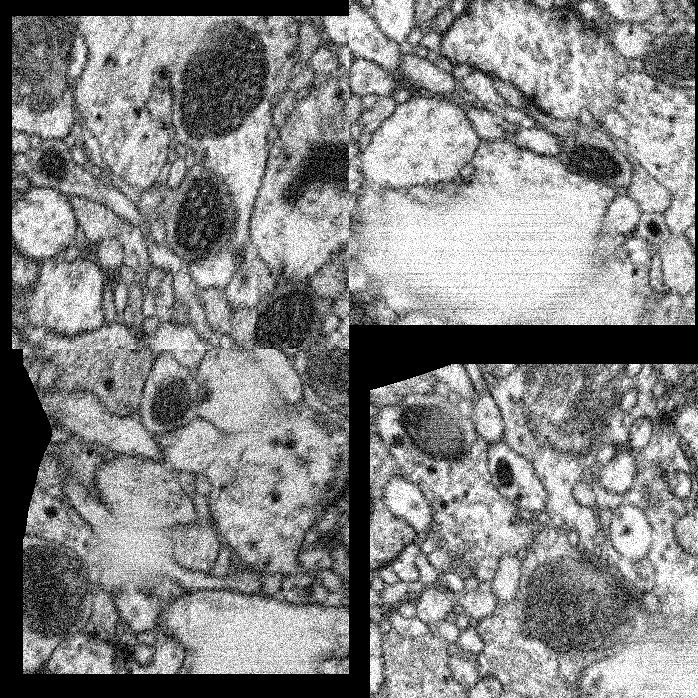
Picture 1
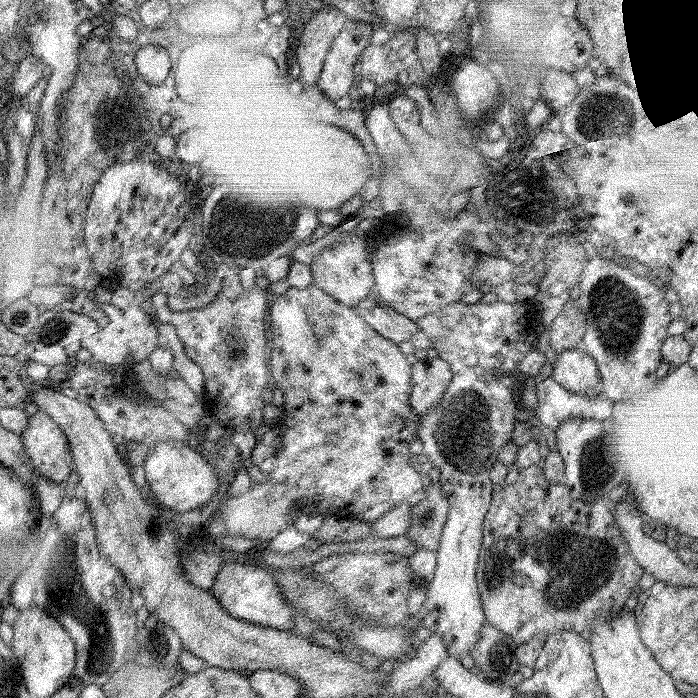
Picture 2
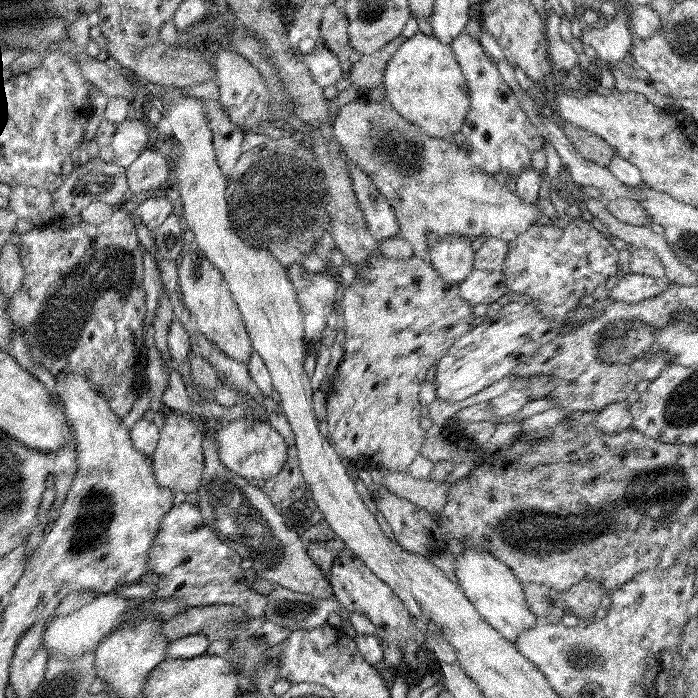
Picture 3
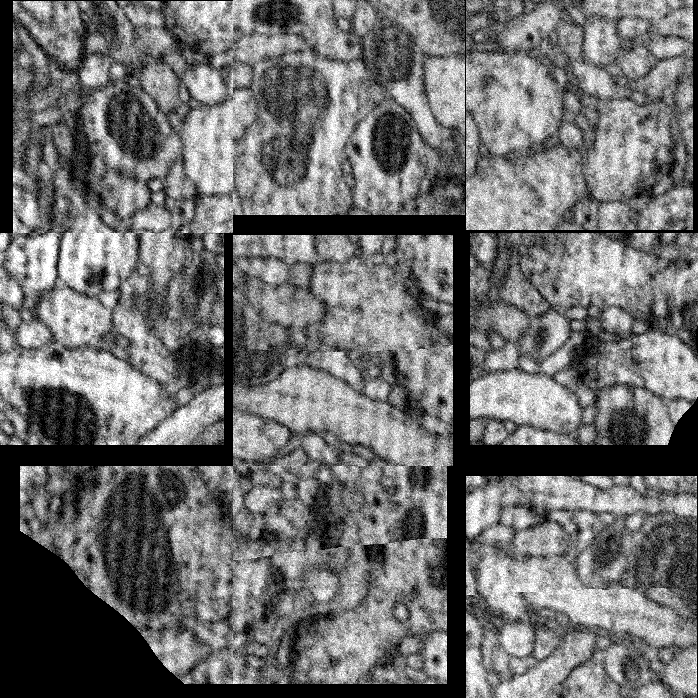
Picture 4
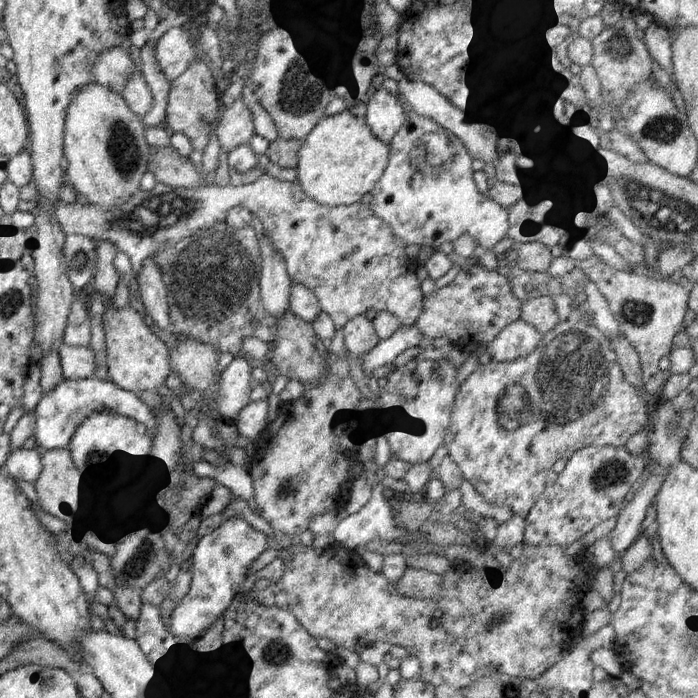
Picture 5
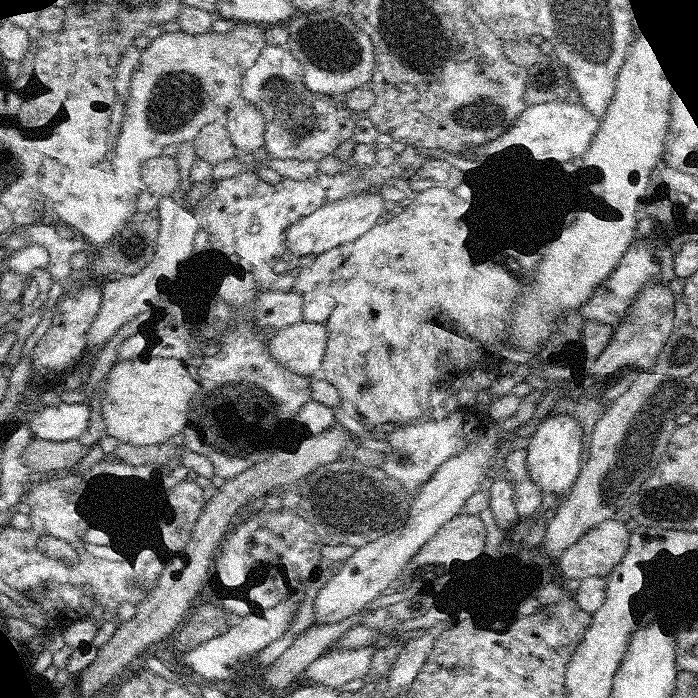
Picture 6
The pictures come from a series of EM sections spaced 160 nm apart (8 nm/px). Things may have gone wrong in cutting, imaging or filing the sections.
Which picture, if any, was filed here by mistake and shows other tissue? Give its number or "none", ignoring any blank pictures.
none

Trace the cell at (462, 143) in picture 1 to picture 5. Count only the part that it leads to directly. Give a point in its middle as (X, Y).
(342, 161)

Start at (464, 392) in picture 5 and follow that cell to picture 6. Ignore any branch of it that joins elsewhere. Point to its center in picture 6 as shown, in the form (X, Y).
(299, 123)

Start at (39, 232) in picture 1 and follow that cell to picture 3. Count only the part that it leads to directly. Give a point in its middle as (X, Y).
(253, 450)

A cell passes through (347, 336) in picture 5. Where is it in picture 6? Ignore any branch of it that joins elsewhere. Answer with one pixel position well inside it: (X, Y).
(300, 346)

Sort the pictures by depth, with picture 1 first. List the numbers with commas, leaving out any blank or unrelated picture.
1, 2, 6, 3, 4, 5

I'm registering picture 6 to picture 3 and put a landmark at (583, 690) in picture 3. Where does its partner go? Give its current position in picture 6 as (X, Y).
(618, 9)

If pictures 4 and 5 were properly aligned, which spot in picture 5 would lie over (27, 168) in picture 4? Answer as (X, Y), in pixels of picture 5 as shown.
(206, 17)

